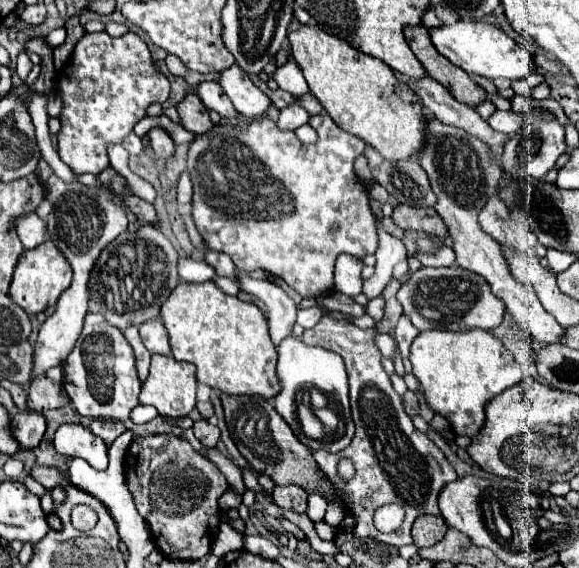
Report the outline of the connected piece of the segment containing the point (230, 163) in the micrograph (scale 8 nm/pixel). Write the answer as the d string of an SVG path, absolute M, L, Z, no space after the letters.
M327 113L311 117L311 127L317 131L319 139L313 145L305 145L305 143L301 143L297 139L297 135L293 131L275 129L275 121L271 121L269 117L261 117L261 119L255 119L255 121L247 123L247 131L243 131L243 129L239 129L235 125L217 125L211 133L197 137L189 145L189 157L187 157L187 169L189 169L191 181L193 181L193 191L195 191L195 195L193 195L193 221L195 221L197 231L205 239L207 247L213 249L213 251L229 255L231 261L235 263L235 267L241 273L263 269L263 271L283 279L301 297L319 297L319 295L329 293L333 289L333 271L335 271L335 259L337 259L339 253L349 253L349 255L355 255L357 259L363 259L365 255L371 255L377 249L375 217L373 217L371 207L369 207L367 189L365 189L365 185L361 183L361 179L357 177L357 173L353 169L353 163L363 153L365 143L361 139L349 135L347 131L339 129Z

